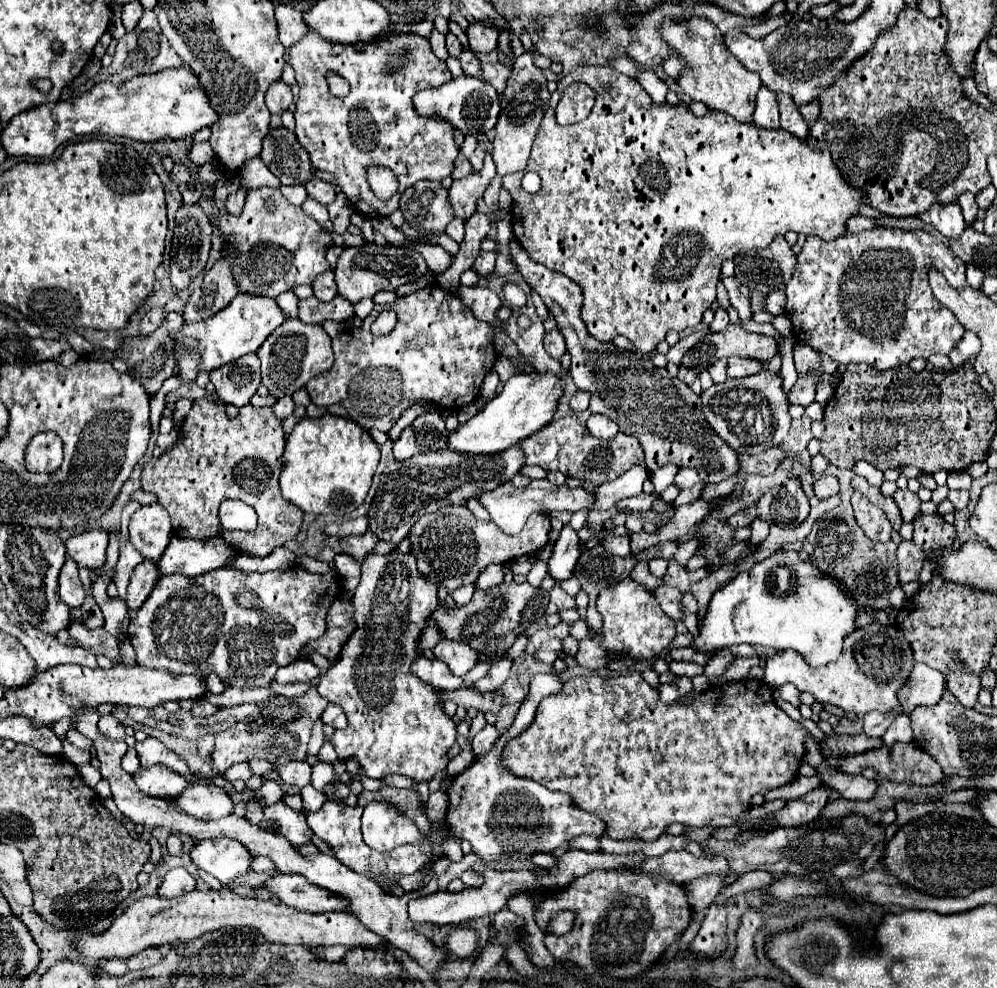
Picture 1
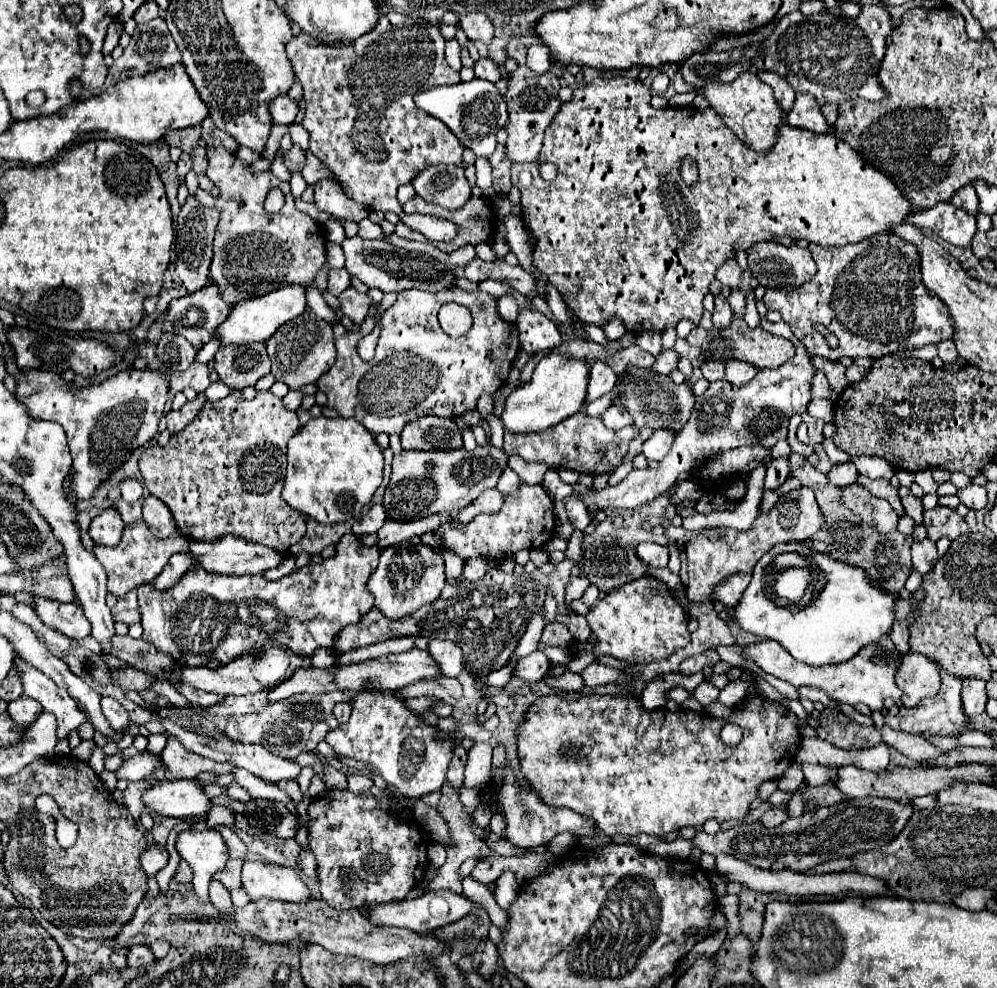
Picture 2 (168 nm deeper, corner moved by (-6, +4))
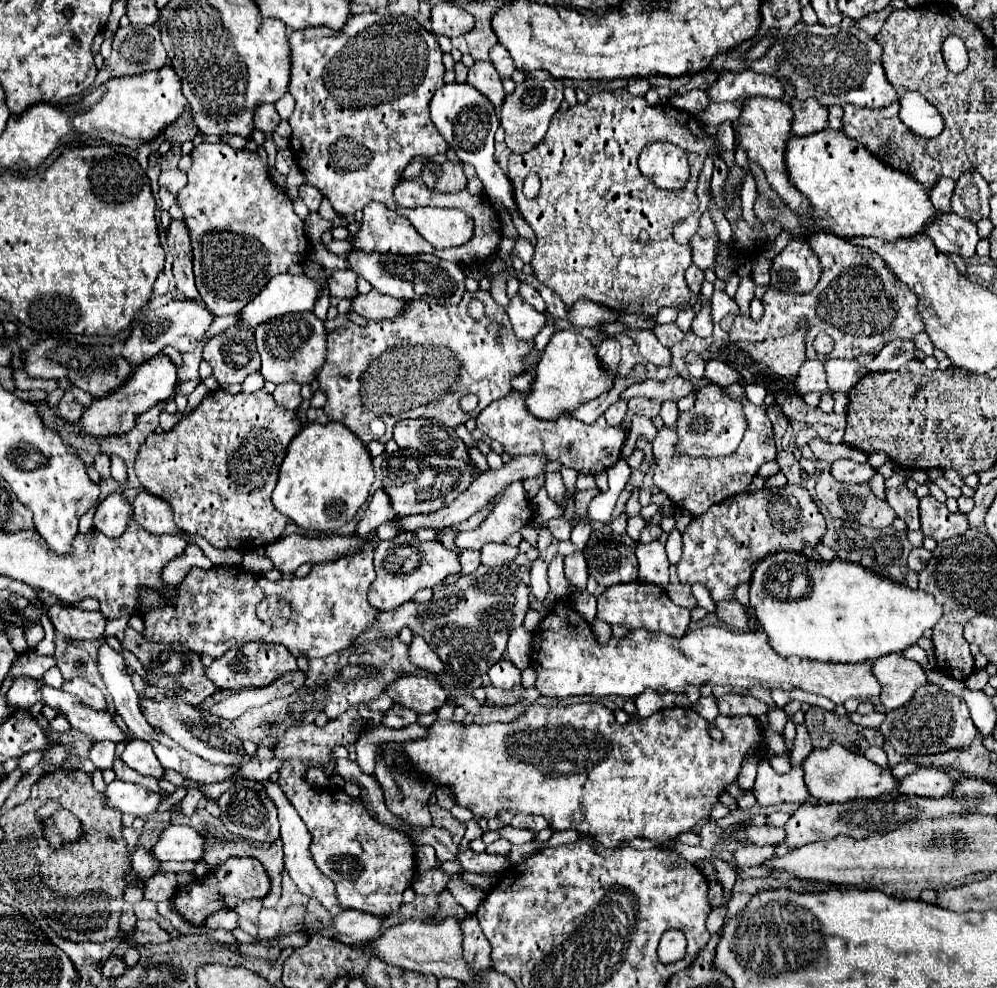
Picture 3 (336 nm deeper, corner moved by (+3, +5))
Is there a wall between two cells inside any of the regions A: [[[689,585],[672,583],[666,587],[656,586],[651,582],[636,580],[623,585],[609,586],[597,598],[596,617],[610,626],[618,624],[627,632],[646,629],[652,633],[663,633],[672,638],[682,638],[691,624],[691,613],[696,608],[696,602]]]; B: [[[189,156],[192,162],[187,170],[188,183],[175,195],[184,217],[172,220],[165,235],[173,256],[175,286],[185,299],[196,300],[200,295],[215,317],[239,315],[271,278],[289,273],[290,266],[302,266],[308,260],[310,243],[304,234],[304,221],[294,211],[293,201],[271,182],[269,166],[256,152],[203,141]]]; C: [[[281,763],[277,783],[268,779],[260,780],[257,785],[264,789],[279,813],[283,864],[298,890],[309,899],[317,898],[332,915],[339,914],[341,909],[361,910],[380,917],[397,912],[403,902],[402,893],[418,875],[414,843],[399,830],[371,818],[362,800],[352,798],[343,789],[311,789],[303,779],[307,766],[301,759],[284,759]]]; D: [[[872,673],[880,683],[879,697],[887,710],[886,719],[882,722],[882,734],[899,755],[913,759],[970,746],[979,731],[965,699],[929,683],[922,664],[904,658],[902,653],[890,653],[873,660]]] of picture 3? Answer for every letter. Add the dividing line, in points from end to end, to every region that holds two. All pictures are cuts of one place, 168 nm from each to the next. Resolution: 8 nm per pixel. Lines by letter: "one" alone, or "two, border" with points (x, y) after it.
A: two, border (665, 587), (665, 592), (676, 604), (687, 607), (690, 610)
B: two, border (183, 220), (189, 230), (194, 283), (199, 294)
C: two, border (277, 782), (305, 823), (311, 835), (309, 851), (313, 861), (333, 884), (341, 908)
D: two, border (928, 683), (926, 682), (922, 685), (906, 703), (887, 711)

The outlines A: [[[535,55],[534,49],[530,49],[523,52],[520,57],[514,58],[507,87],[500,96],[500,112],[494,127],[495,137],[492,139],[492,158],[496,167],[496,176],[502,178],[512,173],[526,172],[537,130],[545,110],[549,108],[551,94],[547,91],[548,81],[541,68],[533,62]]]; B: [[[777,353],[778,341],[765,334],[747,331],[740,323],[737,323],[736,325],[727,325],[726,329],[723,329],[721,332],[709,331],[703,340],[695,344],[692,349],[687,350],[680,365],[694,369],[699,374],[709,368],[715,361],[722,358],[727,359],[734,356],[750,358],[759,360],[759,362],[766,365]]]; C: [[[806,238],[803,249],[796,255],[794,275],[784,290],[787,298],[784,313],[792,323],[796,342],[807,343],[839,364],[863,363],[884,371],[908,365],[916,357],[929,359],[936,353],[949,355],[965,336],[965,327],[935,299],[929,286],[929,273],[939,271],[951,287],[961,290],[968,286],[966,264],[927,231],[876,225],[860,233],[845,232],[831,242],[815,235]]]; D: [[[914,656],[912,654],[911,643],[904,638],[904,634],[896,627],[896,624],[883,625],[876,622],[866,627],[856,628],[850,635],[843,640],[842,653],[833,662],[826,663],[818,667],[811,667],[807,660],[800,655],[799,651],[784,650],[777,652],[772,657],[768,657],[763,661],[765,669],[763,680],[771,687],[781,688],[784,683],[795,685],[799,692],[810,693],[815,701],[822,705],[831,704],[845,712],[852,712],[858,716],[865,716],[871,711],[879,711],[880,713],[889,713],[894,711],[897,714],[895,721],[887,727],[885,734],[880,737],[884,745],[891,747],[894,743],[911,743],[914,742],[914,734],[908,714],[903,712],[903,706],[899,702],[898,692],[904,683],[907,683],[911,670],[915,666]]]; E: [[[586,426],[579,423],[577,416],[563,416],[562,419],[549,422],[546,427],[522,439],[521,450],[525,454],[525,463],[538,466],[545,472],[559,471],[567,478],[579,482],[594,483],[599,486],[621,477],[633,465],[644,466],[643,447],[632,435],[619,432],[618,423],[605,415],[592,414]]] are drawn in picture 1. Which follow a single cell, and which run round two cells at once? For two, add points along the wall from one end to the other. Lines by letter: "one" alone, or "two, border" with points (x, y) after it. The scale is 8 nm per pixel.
A: one
B: one
C: one
D: one
E: two, border (586, 426), (585, 428), (588, 432), (598, 438), (610, 438), (617, 432), (619, 433)

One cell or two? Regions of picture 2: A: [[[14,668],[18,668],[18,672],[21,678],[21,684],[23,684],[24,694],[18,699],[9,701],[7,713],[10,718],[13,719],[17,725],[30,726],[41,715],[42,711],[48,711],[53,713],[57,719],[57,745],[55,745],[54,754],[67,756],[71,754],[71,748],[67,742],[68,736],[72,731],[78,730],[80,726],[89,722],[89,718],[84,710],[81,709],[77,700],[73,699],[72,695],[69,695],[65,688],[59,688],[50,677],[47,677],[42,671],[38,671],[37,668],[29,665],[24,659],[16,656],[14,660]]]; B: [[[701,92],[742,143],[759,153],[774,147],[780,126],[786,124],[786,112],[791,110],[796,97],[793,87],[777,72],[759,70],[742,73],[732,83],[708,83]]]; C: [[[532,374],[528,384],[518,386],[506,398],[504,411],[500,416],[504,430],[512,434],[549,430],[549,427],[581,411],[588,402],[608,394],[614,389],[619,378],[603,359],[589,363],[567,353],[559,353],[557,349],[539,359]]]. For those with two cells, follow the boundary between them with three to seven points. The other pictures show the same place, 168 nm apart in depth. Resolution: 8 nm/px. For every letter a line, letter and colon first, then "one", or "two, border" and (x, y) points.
A: two, border (24, 694), (34, 698), (44, 710)
B: two, border (755, 71), (756, 76), (772, 88), (774, 98), (785, 112)
C: two, border (591, 363), (585, 396), (587, 402)

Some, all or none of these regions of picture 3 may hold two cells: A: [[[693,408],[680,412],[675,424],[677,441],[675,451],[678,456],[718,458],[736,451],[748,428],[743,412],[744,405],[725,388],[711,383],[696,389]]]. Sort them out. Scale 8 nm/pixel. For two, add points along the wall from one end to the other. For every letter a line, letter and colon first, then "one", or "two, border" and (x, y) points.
A: one

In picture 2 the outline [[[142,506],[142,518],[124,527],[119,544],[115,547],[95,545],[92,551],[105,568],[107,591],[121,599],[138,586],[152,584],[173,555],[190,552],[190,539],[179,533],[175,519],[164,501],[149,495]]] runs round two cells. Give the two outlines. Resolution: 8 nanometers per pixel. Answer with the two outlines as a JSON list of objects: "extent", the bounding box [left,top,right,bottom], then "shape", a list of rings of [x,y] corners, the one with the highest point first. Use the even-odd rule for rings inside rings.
[{"extent":[142,495,177,539],"shape":[[[149,495],[144,499],[142,506],[142,518],[147,522],[151,534],[155,537],[165,539],[172,535],[173,530],[177,530],[175,519],[164,501]]]},{"extent":[92,518,190,599],"shape":[[[140,518],[124,527],[124,533],[119,544],[115,547],[95,545],[92,553],[103,564],[107,574],[107,591],[115,597],[124,599],[129,591],[145,584],[152,584],[164,571],[165,565],[176,553],[190,552],[190,539],[173,530],[172,535],[165,539],[158,539],[149,529],[147,522]]]}]

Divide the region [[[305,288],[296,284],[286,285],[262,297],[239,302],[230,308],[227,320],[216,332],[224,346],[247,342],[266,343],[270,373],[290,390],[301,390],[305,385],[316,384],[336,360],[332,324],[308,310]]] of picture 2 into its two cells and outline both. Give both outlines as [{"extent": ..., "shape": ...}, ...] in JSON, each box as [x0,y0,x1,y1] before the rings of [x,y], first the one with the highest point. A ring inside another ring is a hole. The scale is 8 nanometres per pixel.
[{"extent":[216,284,308,346],"shape":[[[296,284],[286,285],[286,287],[281,287],[262,297],[246,299],[244,302],[237,303],[235,307],[230,308],[227,320],[217,328],[216,336],[221,338],[224,346],[247,342],[266,343],[283,323],[308,310],[305,288],[305,286]]]},{"extent":[266,310,336,390],"shape":[[[305,310],[301,315],[283,323],[266,341],[270,359],[270,373],[275,380],[285,383],[290,390],[301,390],[310,383],[317,383],[336,360],[336,346],[332,324]]]}]

